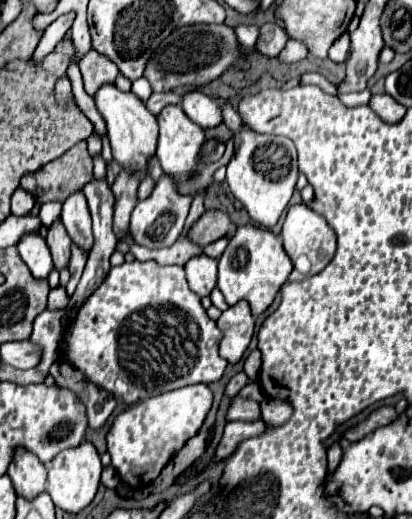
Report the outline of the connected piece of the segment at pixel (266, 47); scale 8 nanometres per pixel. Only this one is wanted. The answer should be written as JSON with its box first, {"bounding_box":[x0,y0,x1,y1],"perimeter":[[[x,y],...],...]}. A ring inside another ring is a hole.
{"bounding_box":[256,23,288,59],"perimeter":[[[266,23],[260,27],[256,51],[268,59],[274,59],[280,55],[286,41],[288,41],[288,33],[282,27],[278,27],[278,23]]]}

